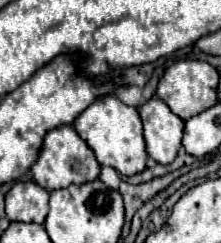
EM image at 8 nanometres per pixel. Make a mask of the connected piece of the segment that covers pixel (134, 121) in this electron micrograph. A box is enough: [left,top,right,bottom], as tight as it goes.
[74,95,148,177]

